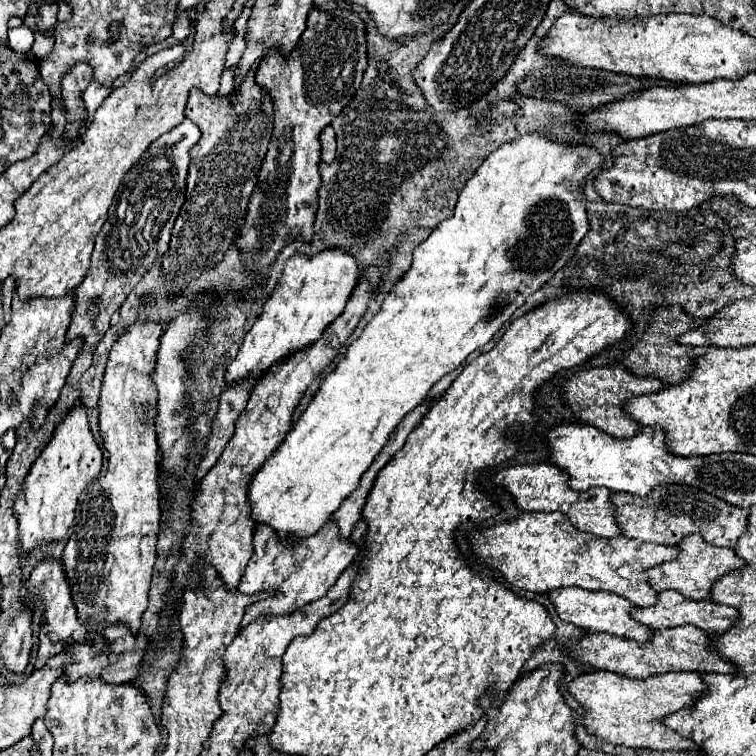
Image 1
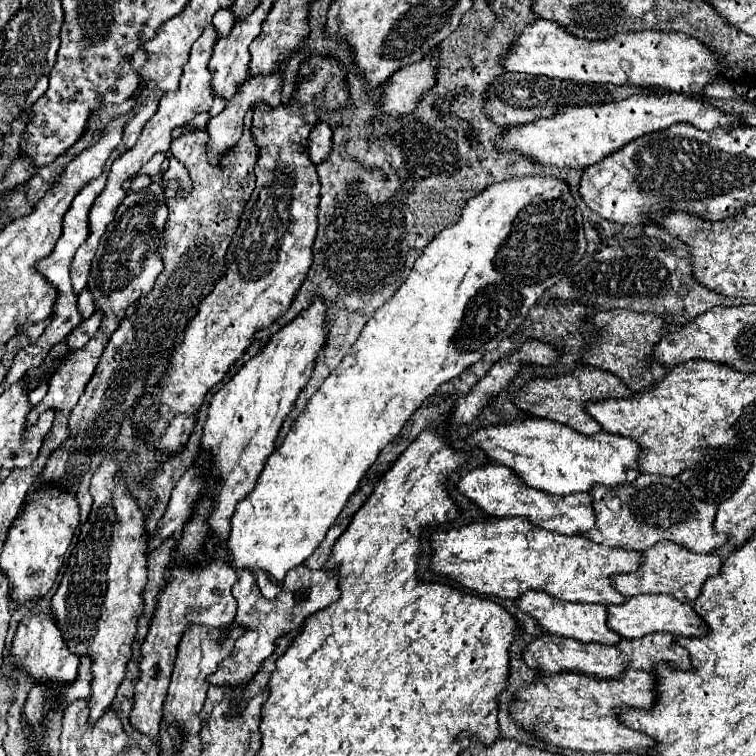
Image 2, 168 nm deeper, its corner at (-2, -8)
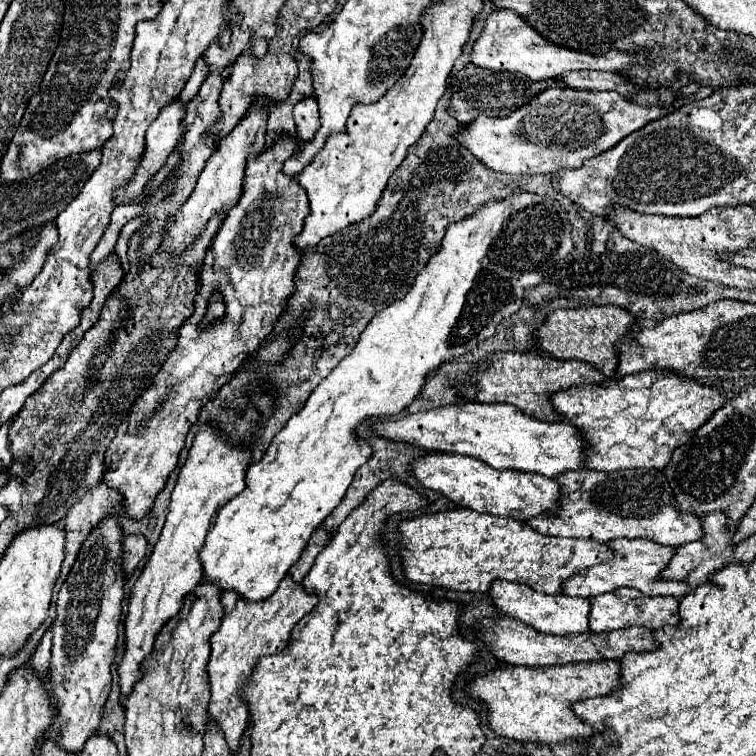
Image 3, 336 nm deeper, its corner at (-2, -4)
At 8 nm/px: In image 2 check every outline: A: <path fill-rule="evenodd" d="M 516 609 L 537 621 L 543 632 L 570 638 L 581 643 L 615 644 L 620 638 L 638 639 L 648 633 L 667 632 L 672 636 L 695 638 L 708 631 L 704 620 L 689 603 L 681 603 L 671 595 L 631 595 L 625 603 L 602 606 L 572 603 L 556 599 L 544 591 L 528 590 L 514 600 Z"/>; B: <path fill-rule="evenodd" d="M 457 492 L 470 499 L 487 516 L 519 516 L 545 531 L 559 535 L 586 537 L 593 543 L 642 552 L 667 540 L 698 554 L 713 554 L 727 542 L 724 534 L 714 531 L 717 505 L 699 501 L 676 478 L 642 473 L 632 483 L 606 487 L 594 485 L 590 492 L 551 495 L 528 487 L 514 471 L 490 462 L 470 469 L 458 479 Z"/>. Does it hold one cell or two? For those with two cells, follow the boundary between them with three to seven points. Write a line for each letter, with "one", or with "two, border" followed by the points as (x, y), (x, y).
A: two, border (606, 606), (605, 623), (620, 637)
B: two, border (589, 492), (591, 508), (595, 518), (593, 526), (582, 534)

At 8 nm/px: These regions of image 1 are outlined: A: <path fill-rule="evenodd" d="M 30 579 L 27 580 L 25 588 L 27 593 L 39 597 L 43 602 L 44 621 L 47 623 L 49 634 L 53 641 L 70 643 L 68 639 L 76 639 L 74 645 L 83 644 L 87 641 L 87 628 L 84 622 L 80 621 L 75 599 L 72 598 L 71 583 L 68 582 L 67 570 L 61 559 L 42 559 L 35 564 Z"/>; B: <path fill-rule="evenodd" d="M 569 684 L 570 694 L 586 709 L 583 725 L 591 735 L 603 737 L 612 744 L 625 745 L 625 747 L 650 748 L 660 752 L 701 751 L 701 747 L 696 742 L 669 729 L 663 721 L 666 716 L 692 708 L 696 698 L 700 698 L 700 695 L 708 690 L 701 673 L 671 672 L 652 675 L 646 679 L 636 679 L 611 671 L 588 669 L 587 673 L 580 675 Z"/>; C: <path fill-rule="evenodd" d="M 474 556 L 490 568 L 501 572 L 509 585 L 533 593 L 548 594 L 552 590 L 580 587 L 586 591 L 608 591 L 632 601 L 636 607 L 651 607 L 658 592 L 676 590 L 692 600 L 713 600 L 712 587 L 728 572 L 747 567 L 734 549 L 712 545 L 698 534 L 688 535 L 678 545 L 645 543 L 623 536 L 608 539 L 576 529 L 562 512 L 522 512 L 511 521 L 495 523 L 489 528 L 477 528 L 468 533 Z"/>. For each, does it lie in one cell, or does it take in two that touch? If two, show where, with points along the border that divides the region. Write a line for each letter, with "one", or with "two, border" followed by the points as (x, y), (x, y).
A: one
B: one
C: two, border (677, 545), (679, 553), (674, 558), (656, 564), (646, 572), (648, 582), (657, 592)

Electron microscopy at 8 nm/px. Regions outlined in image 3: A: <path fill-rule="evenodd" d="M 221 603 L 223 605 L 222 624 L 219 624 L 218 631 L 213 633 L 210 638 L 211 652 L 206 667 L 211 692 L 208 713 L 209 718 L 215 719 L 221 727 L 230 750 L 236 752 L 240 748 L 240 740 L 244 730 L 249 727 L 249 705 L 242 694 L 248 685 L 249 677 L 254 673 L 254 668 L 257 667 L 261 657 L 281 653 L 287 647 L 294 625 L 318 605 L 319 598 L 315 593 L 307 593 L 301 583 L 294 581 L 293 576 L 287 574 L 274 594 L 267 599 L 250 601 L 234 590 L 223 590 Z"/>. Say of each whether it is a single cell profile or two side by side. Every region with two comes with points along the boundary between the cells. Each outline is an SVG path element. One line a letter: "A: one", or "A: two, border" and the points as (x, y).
A: one

